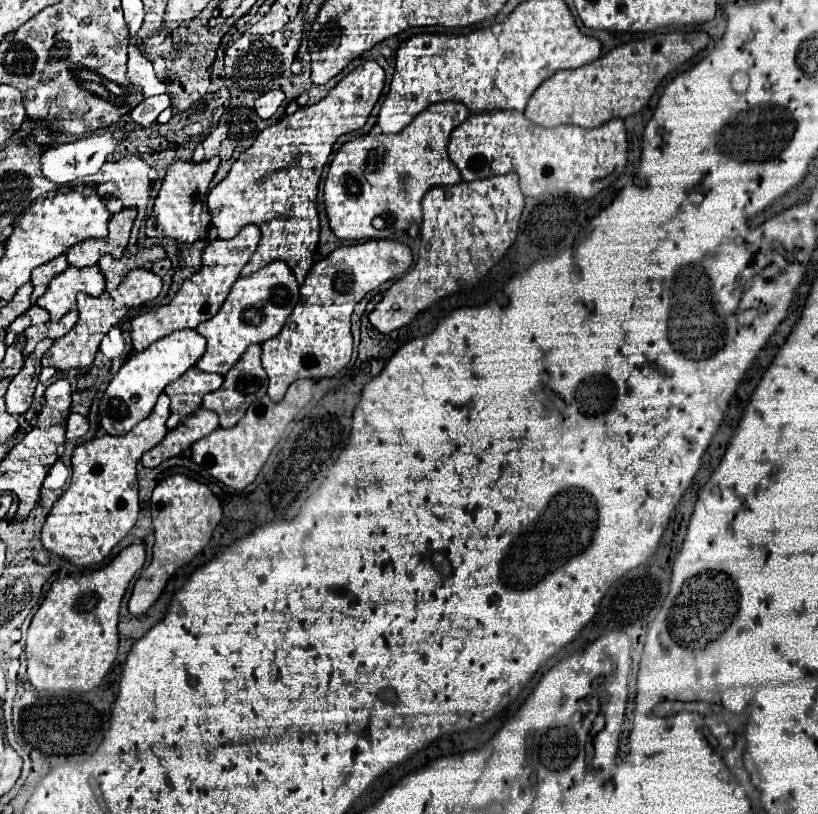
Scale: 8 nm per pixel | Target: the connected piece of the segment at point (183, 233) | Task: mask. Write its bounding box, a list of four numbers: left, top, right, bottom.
[146,158,220,244]

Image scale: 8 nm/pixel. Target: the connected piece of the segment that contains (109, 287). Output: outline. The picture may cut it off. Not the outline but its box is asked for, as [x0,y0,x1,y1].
[98,252,140,292]

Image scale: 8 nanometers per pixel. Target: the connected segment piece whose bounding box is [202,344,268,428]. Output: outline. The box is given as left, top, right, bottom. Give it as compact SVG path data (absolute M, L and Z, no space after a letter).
M254 344L242 354L242 358L236 362L236 366L224 376L224 384L218 390L204 396L202 406L208 410L214 410L220 416L222 428L230 428L230 426L238 424L238 420L244 416L244 412L248 410L248 406L254 400L266 396L266 388L268 388L268 376L260 364L260 344Z

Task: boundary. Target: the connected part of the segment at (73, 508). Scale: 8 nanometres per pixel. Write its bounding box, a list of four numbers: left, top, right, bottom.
[42,394,170,566]

